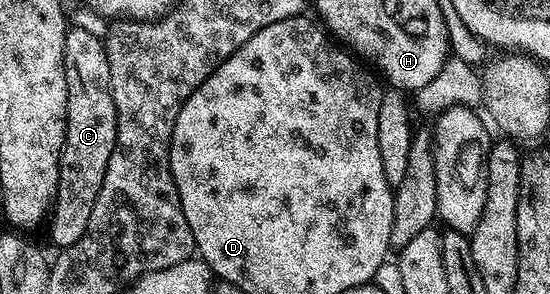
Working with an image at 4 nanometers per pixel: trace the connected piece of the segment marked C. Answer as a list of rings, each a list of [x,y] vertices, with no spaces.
[[[71,28],[66,35],[64,48],[66,71],[66,135],[60,152],[60,178],[56,188],[56,200],[52,202],[47,218],[48,237],[57,250],[78,243],[90,223],[90,211],[94,211],[94,199],[102,191],[102,179],[106,179],[106,167],[116,146],[116,112],[110,87],[110,63],[104,50],[104,41],[94,37],[86,29]]]

